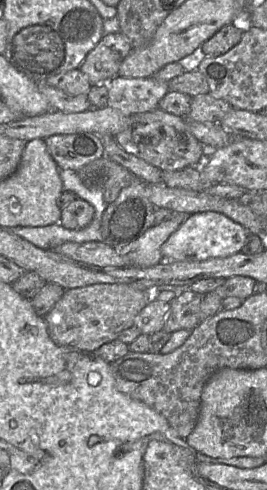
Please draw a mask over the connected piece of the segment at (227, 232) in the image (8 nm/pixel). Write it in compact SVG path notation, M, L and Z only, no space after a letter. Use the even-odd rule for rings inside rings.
M207 211L188 215L180 227L163 244L162 261L205 261L225 258L242 251L249 233L239 223L222 213Z

